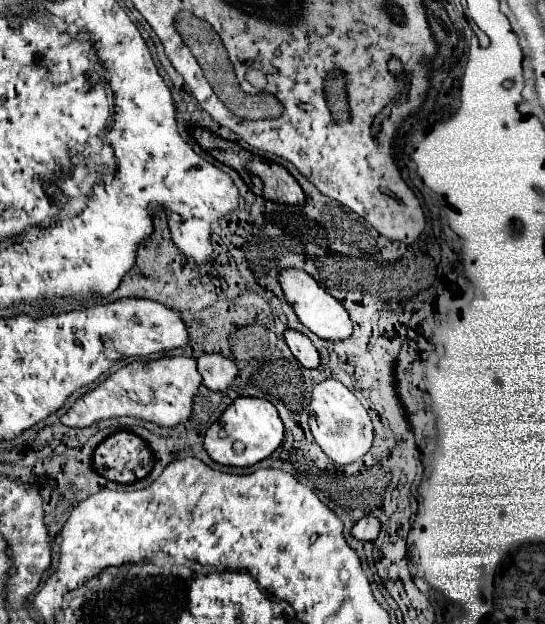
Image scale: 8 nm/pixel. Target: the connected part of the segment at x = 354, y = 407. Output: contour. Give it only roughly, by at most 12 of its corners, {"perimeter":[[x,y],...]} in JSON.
{"perimeter":[[337,380],[313,388],[309,428],[337,464],[373,444],[357,396]]}

